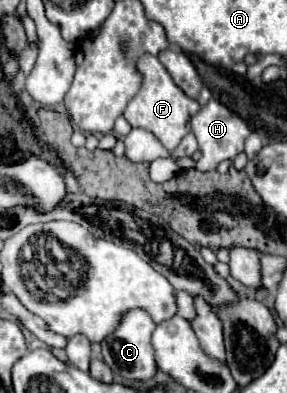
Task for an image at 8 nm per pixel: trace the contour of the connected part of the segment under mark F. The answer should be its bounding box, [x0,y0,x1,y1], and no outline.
[123,53,189,151]

